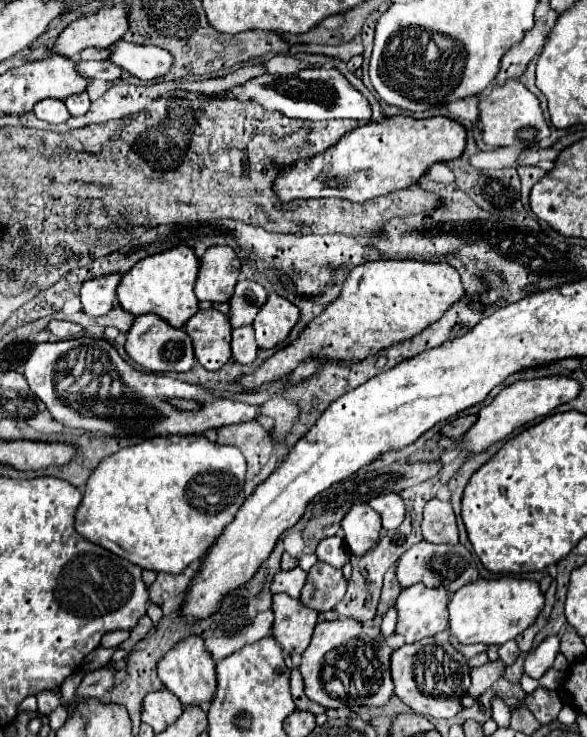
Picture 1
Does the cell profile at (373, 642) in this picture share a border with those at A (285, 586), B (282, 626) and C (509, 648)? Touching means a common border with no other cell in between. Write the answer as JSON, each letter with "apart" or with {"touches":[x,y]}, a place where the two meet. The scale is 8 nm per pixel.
{"A":"apart","B":{"touches":[310,639]},"C":"apart"}

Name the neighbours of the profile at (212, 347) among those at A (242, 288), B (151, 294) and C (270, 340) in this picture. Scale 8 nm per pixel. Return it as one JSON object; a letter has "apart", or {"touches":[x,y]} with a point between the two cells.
{"A":{"touches":[229,322]},"B":{"touches":[189,318]},"C":"apart"}

